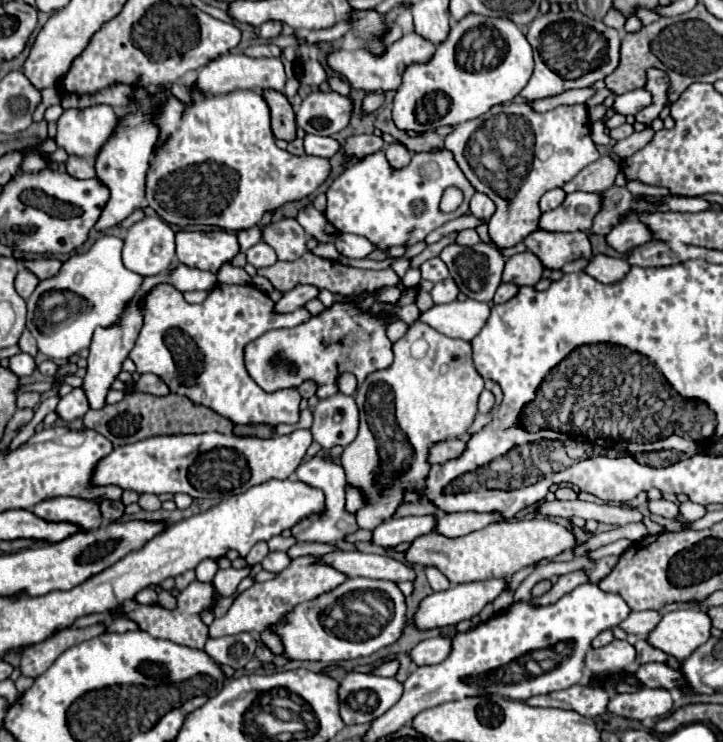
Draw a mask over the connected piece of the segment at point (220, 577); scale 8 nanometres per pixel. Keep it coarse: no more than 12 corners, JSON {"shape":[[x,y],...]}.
{"shape":[[220,569],[212,583],[220,597],[236,593],[246,569]]}

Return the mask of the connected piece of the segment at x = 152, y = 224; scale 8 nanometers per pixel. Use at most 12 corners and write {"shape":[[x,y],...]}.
{"shape":[[144,217],[126,231],[122,259],[142,277],[170,269],[174,231]]}

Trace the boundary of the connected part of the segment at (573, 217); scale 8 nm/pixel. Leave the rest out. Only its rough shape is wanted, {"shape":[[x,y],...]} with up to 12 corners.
{"shape":[[570,193],[542,213],[544,231],[588,231],[598,193]]}

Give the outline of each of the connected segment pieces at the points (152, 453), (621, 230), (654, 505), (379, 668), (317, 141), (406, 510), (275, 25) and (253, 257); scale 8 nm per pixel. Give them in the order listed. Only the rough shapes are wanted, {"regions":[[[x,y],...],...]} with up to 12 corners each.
{"regions":[[[308,429],[270,439],[156,435],[92,483],[220,503],[288,479]],[[626,219],[606,235],[608,245],[628,253],[652,239],[640,219]],[[666,499],[648,501],[652,515],[678,517],[678,505]],[[398,659],[376,665],[372,673],[380,677],[396,677],[400,669]],[[306,135],[306,155],[332,157],[340,143],[332,137]],[[431,501],[402,504],[392,517],[430,515],[438,511]],[[266,21],[260,25],[264,39],[276,37],[282,31],[280,21]],[[256,243],[246,251],[248,263],[256,269],[278,261],[270,245]]]}

